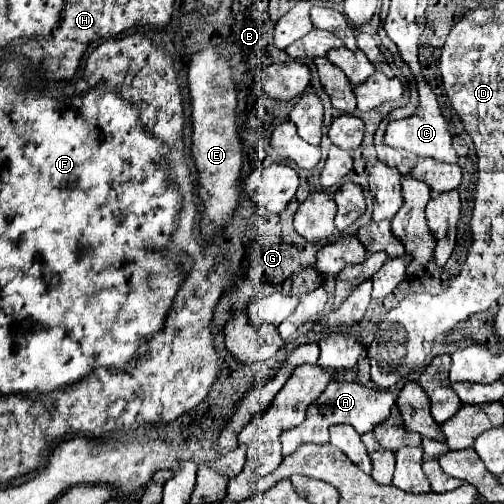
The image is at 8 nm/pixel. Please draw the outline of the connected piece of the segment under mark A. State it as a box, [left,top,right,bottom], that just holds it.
[280,381,400,455]

